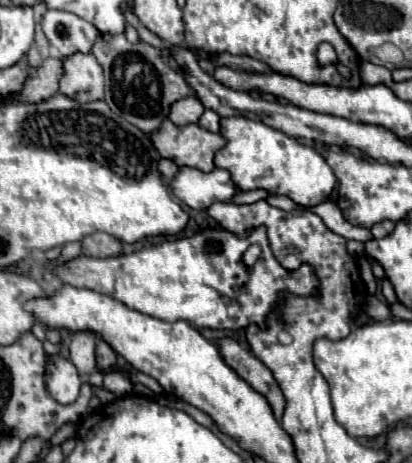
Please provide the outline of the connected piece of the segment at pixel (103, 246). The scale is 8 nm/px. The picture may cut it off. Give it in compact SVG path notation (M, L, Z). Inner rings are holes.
M105 232L89 234L81 240L81 244L83 244L83 254L93 256L93 258L107 258L107 256L123 254L123 242Z

